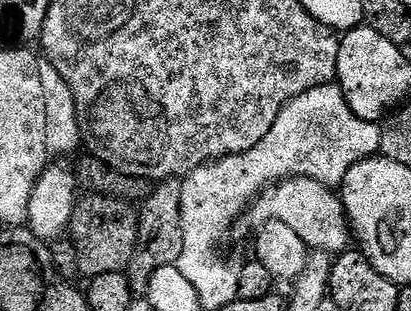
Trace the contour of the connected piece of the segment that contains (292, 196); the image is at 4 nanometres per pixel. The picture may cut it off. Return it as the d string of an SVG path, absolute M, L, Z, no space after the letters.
M296 176L289 177L286 180L279 181L265 195L258 197L256 201L259 206L258 213L262 219L279 221L281 225L286 225L294 231L298 238L306 244L307 250L314 251L319 249L322 253L337 255L347 252L351 244L352 234L346 219L346 208L342 205L342 198L337 192L334 193L322 181L317 181L317 176Z

